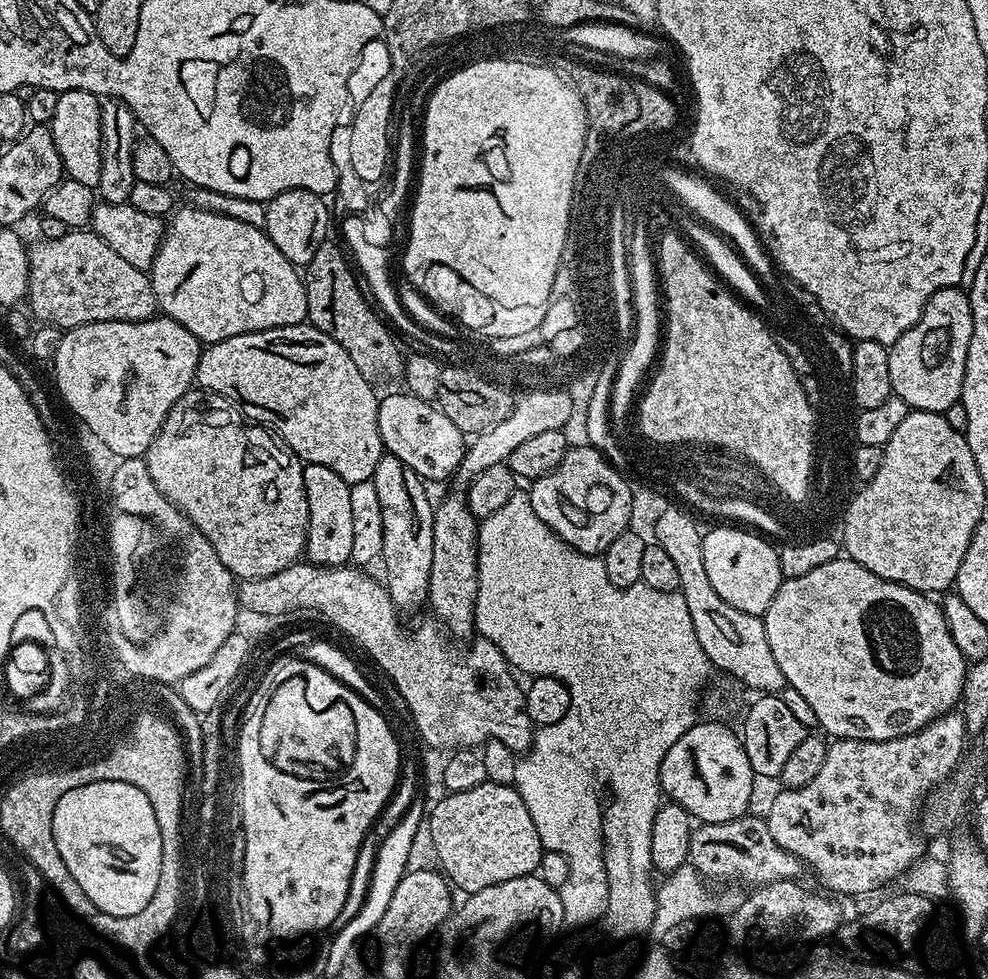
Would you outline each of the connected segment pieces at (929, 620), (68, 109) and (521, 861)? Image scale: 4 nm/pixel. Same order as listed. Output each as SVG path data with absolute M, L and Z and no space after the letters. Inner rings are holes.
M837 558L826 562L826 566L818 566L818 570L810 570L810 574L802 574L798 578L790 578L784 580L780 585L778 594L774 594L774 602L770 602L770 606L764 611L762 617L764 622L764 629L766 630L766 638L770 642L770 650L774 650L774 658L778 662L778 667L782 669L784 675L784 682L787 687L798 690L798 694L802 694L802 698L806 698L806 702L810 702L810 707L814 709L814 714L818 714L818 725L829 737L839 738L842 740L893 740L894 738L902 738L914 734L919 728L927 728L929 724L938 716L944 715L945 712L953 711L961 703L961 696L963 694L963 682L966 671L966 661L962 653L958 650L958 646L954 646L954 638L950 638L950 630L946 626L944 618L944 611L939 603L936 604L931 595L923 592L915 592L912 588L907 588L901 584L895 584L889 580L878 578L878 574L874 574L870 570L866 570L866 566L862 566L858 562L849 560L847 558Z
M86 90L61 92L51 119L54 146L62 158L64 176L90 189L99 189L102 178L102 114L101 101Z
M485 782L482 786L474 786L474 790L444 794L433 808L431 805L427 813L426 832L427 830L432 839L432 848L440 859L439 867L443 875L457 889L460 887L464 894L486 890L486 886L494 886L498 882L506 882L519 876L531 876L541 867L540 856L545 855L542 842L538 838L538 830L534 830L534 818L530 818L526 802L522 802L511 784Z

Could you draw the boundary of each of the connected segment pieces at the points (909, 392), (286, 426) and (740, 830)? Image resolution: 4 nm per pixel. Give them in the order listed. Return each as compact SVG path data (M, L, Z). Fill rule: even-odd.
M959 287L943 288L933 294L926 302L916 324L910 326L888 348L888 366L890 368L890 386L893 393L902 398L909 409L918 412L947 413L947 408L956 408L960 398L960 383L964 377L966 350L972 333L972 311L967 291Z
M307 322L264 328L261 332L243 332L207 345L200 353L195 383L209 393L224 397L249 421L267 426L304 464L330 466L347 484L371 480L378 462L386 455L378 428L380 400L372 389L375 388L373 381L362 378L350 354L346 354L330 334Z
M745 814L737 820L721 824L700 824L693 831L688 843L688 860L701 877L709 881L741 880L750 884L748 886L757 886L779 880L796 880L800 876L800 861L770 838L767 819L760 817L759 820L752 815Z

